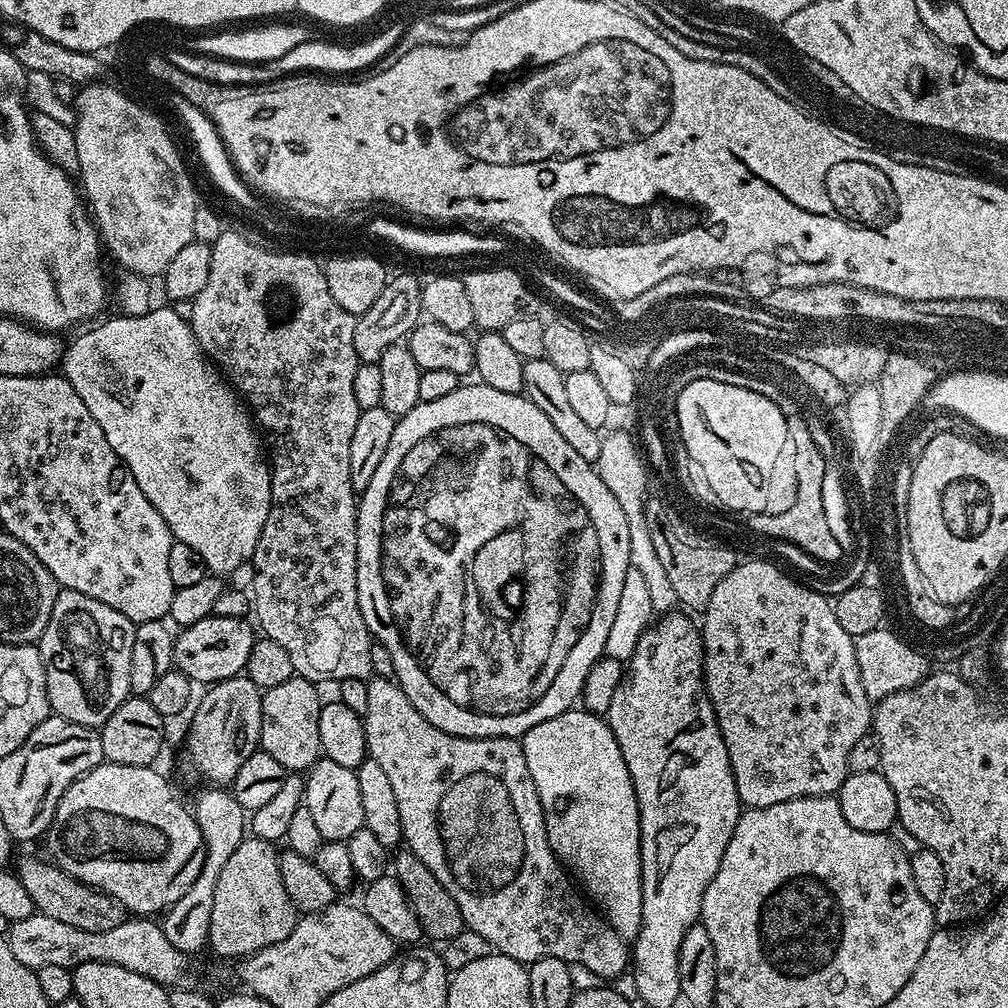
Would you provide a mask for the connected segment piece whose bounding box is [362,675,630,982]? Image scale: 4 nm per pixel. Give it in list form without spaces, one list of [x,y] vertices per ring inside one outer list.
[[[373,675],[368,680],[366,695],[366,710],[362,717],[366,746],[369,757],[374,762],[378,762],[378,766],[382,766],[382,770],[390,782],[390,787],[394,790],[394,798],[398,801],[398,818],[402,818],[403,843],[423,862],[426,870],[430,870],[430,874],[434,874],[434,878],[438,878],[438,882],[442,882],[442,886],[446,886],[450,898],[454,898],[454,902],[458,902],[467,931],[482,934],[482,938],[486,938],[486,942],[490,942],[490,946],[497,953],[516,959],[518,963],[525,966],[533,964],[538,958],[562,958],[562,962],[567,964],[577,964],[586,966],[586,970],[594,970],[594,974],[598,974],[601,981],[604,982],[612,982],[616,977],[625,975],[630,968],[629,945],[606,923],[599,911],[589,907],[585,897],[574,887],[569,873],[562,867],[552,852],[552,847],[548,844],[544,811],[540,805],[534,782],[530,778],[530,770],[526,766],[523,743],[519,739],[507,736],[478,738],[477,736],[446,734],[446,730],[438,730],[438,726],[426,722],[426,718],[422,718],[422,714],[418,714],[418,710],[414,710],[410,698],[406,698],[406,694],[395,680],[387,680]]]

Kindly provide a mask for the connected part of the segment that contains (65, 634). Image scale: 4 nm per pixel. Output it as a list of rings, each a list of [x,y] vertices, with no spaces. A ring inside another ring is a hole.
[[[63,589],[58,598],[54,602],[54,610],[50,614],[50,622],[46,622],[46,630],[41,634],[38,641],[40,657],[44,663],[44,673],[46,674],[46,690],[48,691],[48,706],[55,715],[66,718],[70,722],[78,722],[87,728],[99,729],[110,718],[110,714],[114,714],[114,710],[118,710],[118,706],[122,706],[122,702],[127,700],[130,693],[130,653],[134,647],[134,630],[136,625],[132,623],[130,618],[126,618],[126,614],[118,614],[118,610],[114,610],[110,606],[106,606],[102,602],[98,602],[94,598],[90,598],[86,594],[78,594],[78,590]]]

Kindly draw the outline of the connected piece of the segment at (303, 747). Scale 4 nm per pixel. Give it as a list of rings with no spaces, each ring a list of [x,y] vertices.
[[[293,674],[286,682],[267,689],[261,698],[261,734],[259,747],[270,758],[282,762],[292,774],[300,774],[321,759],[318,738],[318,714],[322,705],[315,683]]]

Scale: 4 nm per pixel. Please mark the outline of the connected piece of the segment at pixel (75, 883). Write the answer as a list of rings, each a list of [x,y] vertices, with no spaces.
[[[24,856],[18,860],[14,864],[16,877],[22,886],[26,886],[37,912],[42,915],[58,918],[58,922],[66,922],[66,926],[78,926],[78,930],[91,932],[110,930],[125,920],[125,910],[116,899],[66,874],[47,859],[44,861],[36,856]]]

